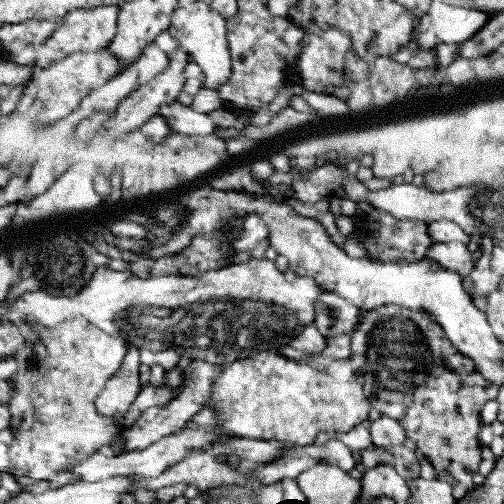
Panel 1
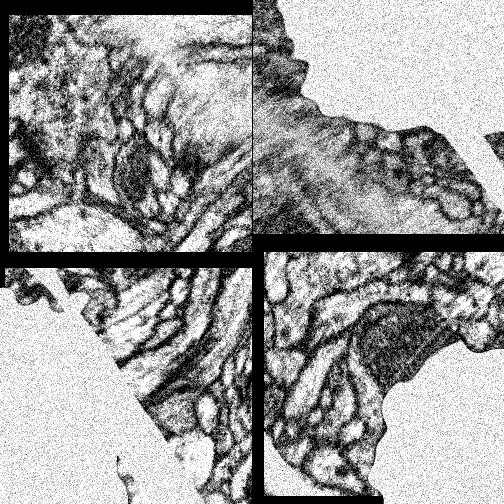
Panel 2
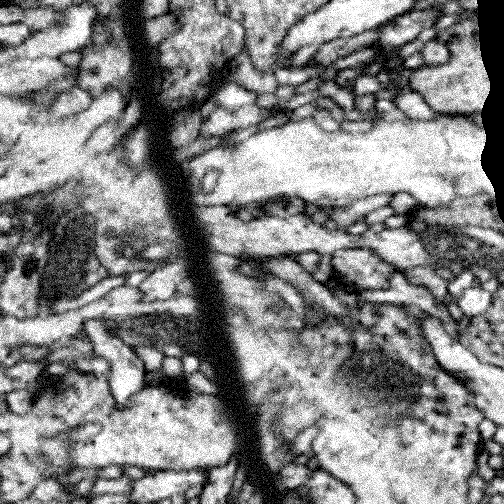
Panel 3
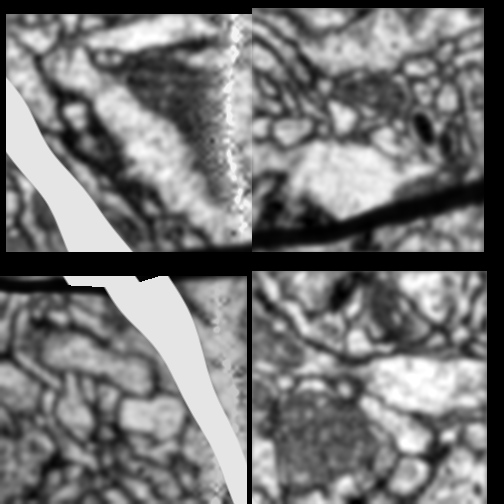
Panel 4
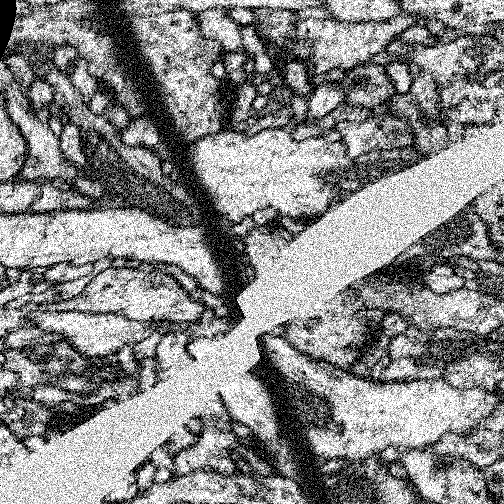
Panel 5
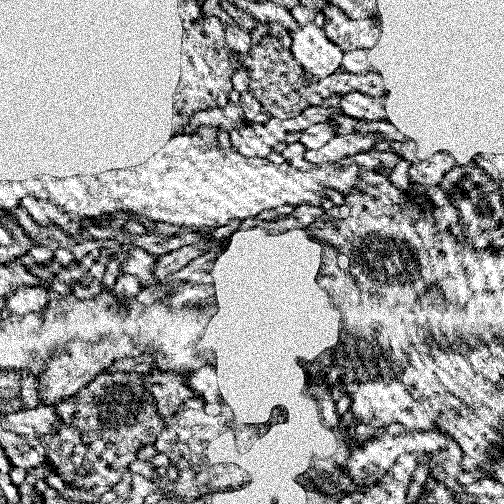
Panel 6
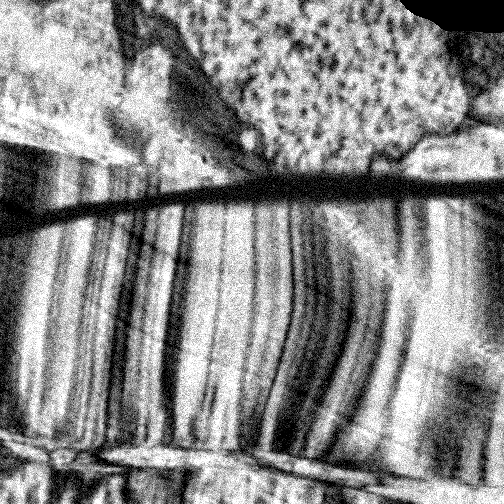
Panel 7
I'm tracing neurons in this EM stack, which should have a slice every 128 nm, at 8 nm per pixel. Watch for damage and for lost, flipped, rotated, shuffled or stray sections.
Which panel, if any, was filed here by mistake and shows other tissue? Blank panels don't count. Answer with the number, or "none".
7

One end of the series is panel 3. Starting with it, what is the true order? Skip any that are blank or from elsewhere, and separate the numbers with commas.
3, 1, 6, 5, 4, 2

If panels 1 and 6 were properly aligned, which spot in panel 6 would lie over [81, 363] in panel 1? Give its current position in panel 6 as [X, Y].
[448, 402]

